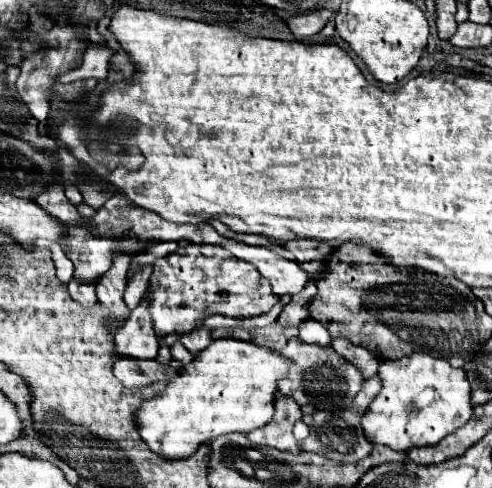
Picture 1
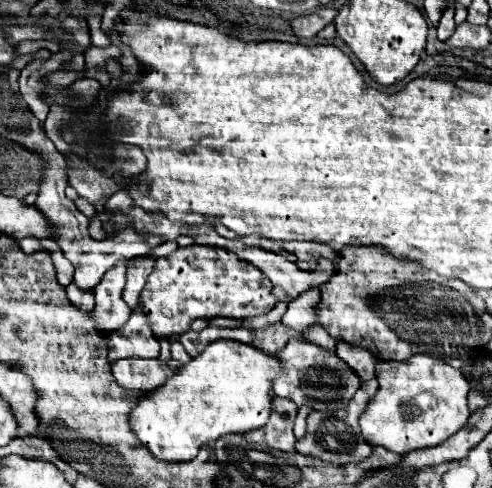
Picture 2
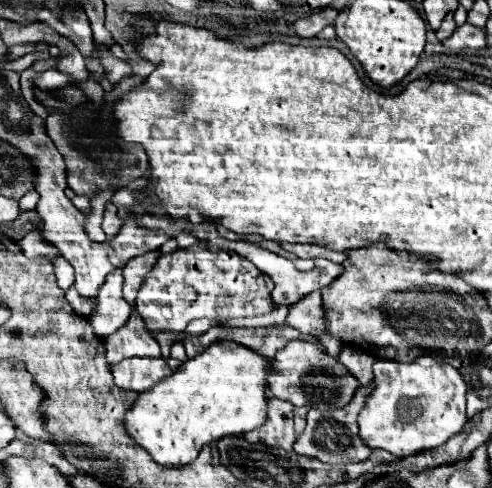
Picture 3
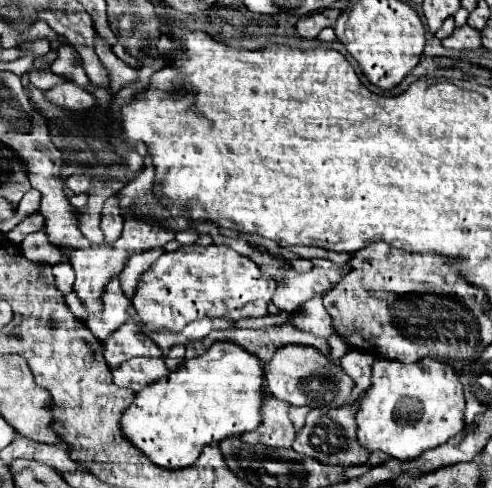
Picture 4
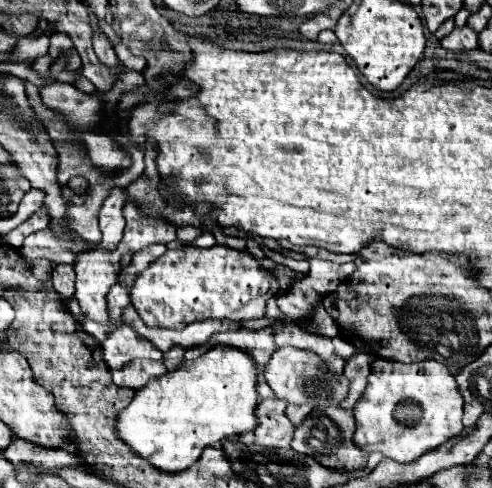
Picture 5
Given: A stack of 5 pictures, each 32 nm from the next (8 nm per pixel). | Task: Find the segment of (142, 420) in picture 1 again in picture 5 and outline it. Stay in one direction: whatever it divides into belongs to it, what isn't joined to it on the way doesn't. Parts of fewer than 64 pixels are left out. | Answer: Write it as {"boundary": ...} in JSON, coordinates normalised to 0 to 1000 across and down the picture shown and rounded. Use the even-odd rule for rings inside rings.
{"boundary":[[[439,709],[398,738],[378,738],[362,758],[337,762],[280,795],[268,824],[236,857],[236,889],[272,930],[297,939],[313,959],[329,967],[370,967],[407,939],[415,918],[516,881],[520,828],[520,750],[512,738],[504,738],[496,721],[480,721],[480,713]]]}

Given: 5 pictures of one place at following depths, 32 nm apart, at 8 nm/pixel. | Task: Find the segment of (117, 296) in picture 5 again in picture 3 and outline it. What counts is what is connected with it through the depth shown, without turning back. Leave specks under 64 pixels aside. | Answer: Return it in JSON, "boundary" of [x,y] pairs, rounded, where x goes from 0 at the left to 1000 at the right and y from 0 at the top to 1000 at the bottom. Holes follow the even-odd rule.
{"boundary":[[[234,553],[215,568],[201,590],[199,639],[187,648],[187,672],[199,693],[215,693],[236,680],[268,639],[268,627],[248,607],[248,553]]]}

